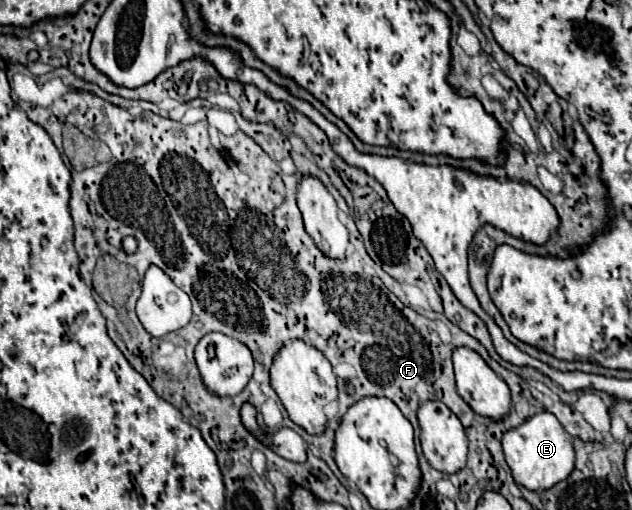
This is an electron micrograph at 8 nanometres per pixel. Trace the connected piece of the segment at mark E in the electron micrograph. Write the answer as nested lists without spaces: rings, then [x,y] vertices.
[[[548,411],[536,413],[524,425],[504,433],[502,449],[504,449],[506,463],[512,471],[514,481],[530,491],[552,489],[556,483],[564,481],[574,469],[572,441],[568,437],[566,429],[560,425],[560,421]]]

